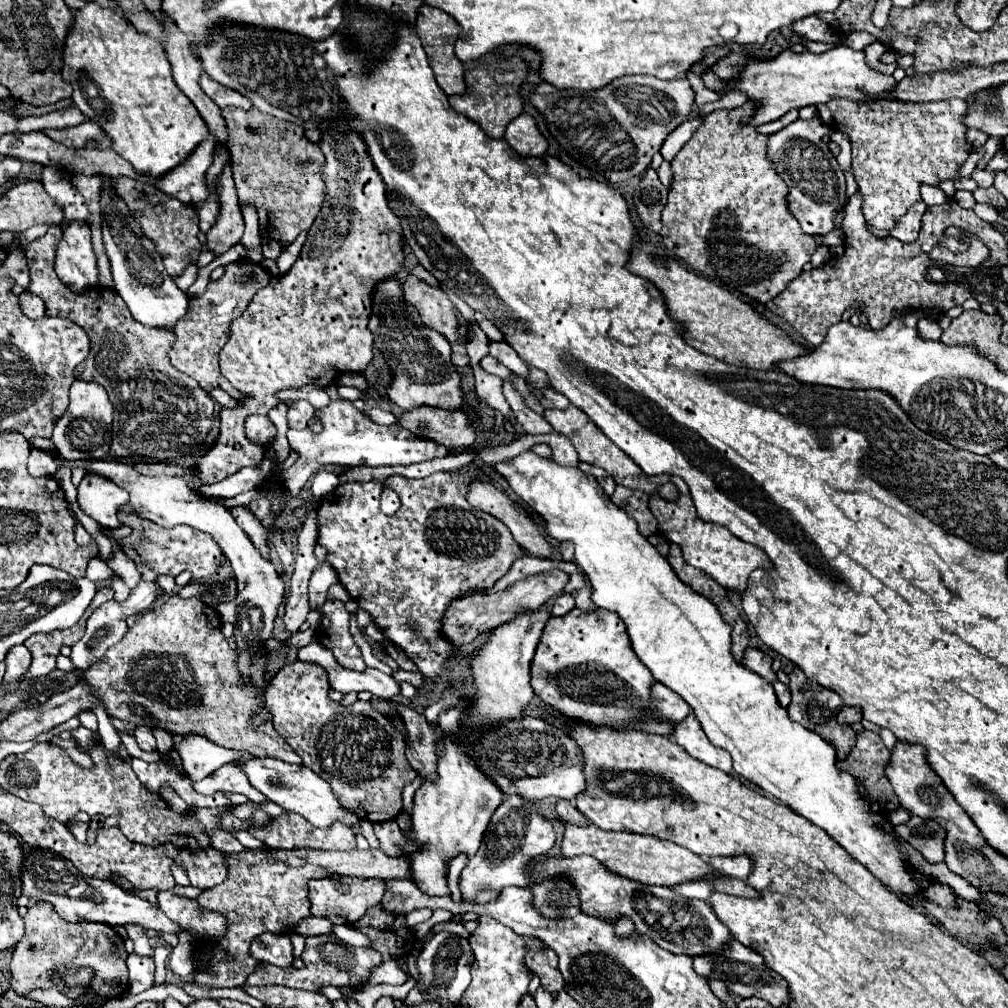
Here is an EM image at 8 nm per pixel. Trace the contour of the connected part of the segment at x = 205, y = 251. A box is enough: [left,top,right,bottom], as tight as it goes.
[197,234,215,266]

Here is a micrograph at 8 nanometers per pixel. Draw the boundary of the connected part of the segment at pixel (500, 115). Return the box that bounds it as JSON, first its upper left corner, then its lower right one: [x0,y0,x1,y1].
[449,58,527,138]

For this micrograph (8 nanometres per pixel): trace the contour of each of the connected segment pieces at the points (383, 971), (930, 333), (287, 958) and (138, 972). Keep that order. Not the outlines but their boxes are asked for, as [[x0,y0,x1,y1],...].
[[365,962,407,986],[917,318,941,340],[251,932,293,966],[127,952,155,994]]

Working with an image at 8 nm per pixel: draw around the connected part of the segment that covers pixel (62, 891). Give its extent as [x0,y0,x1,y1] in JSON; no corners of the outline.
[23,850,181,934]

